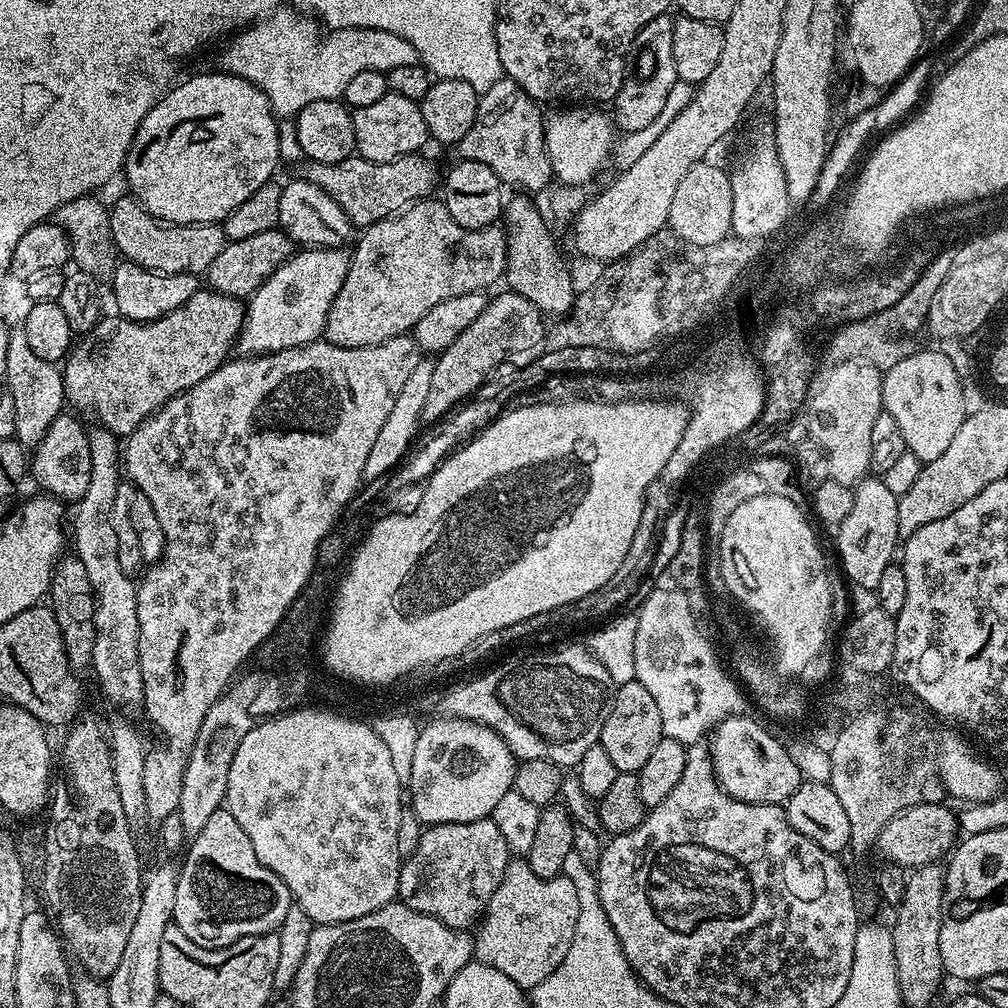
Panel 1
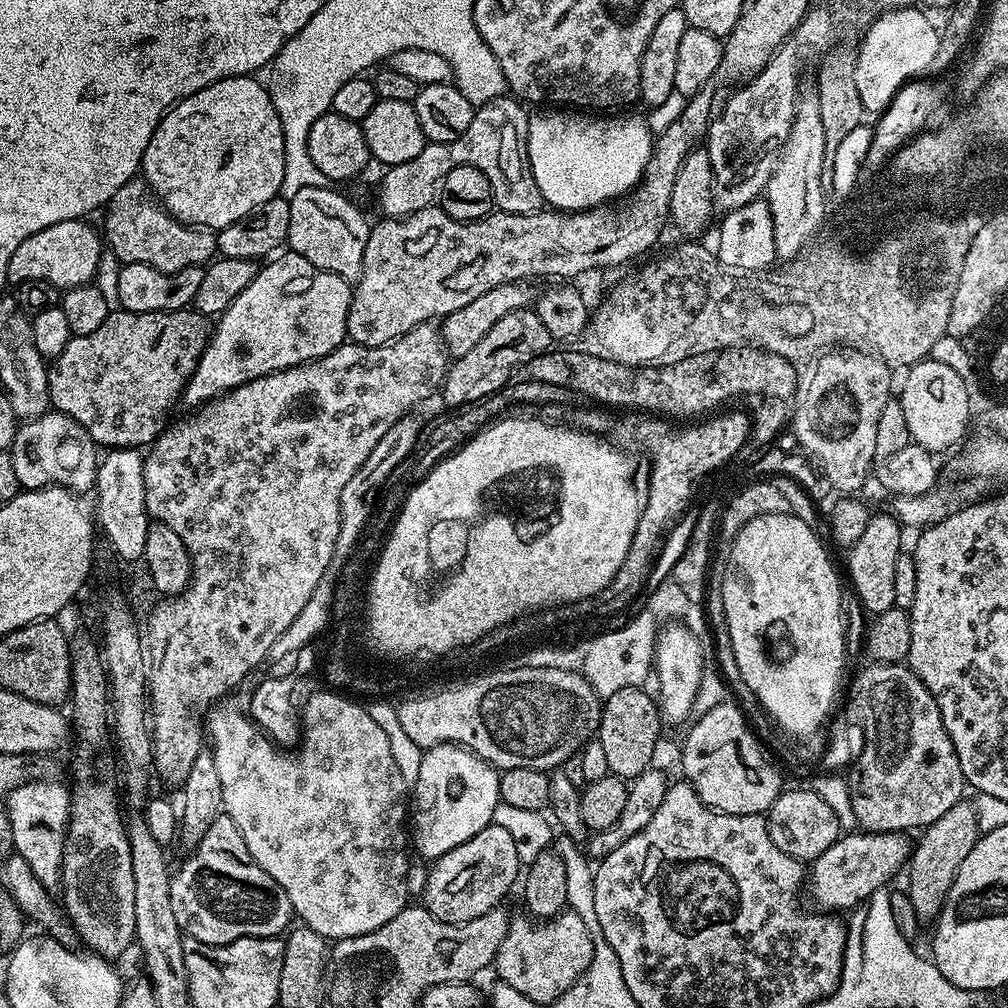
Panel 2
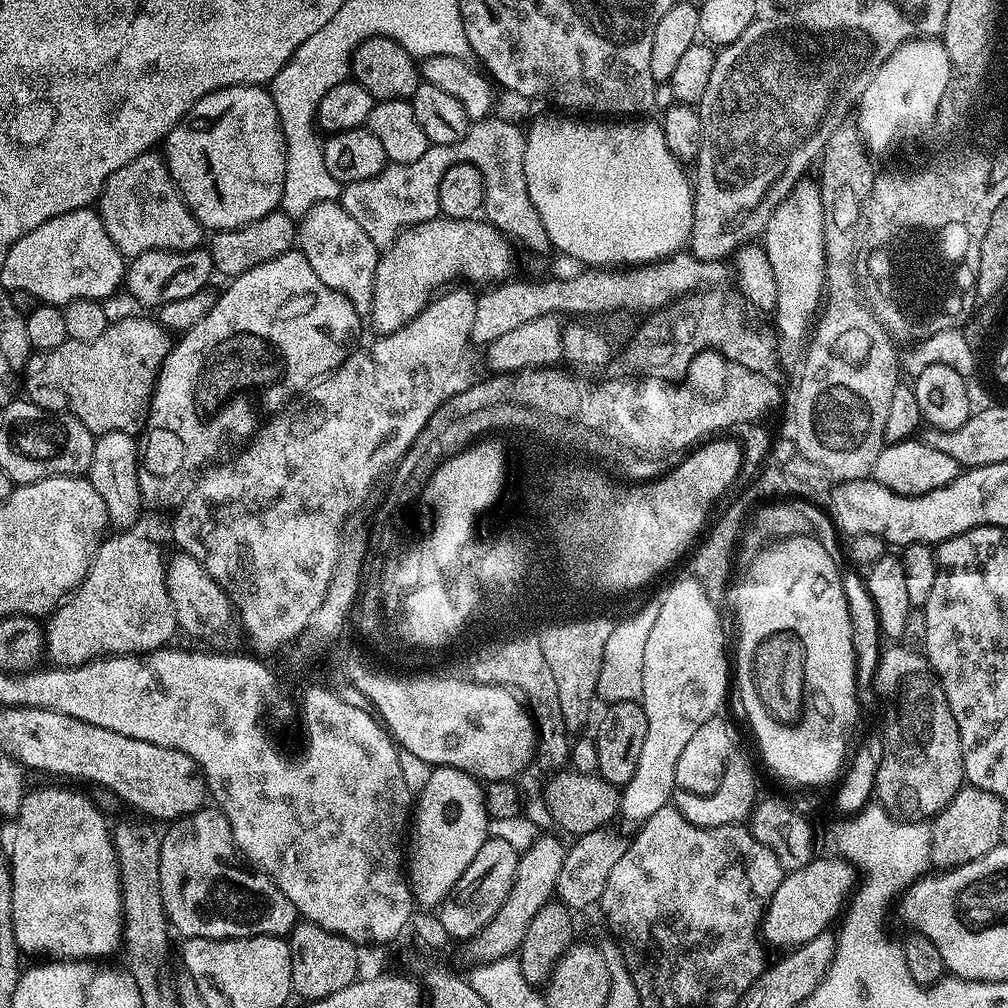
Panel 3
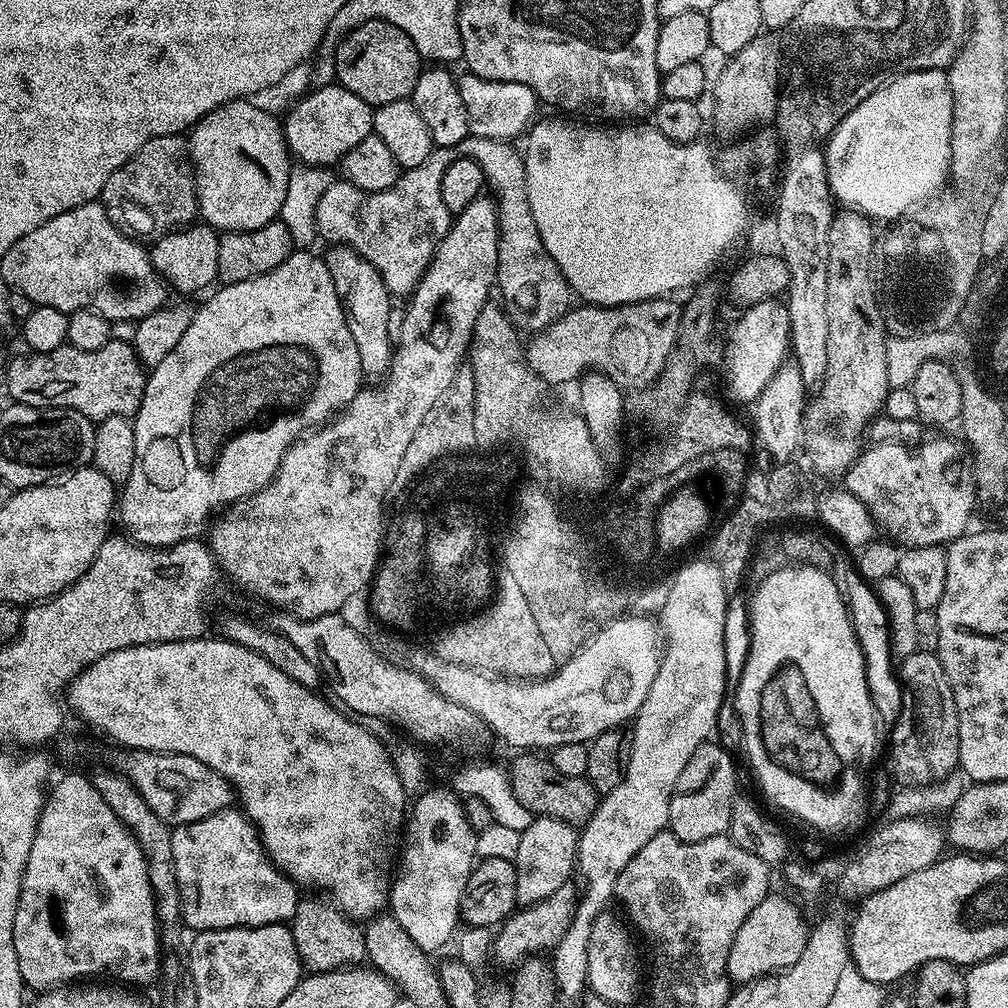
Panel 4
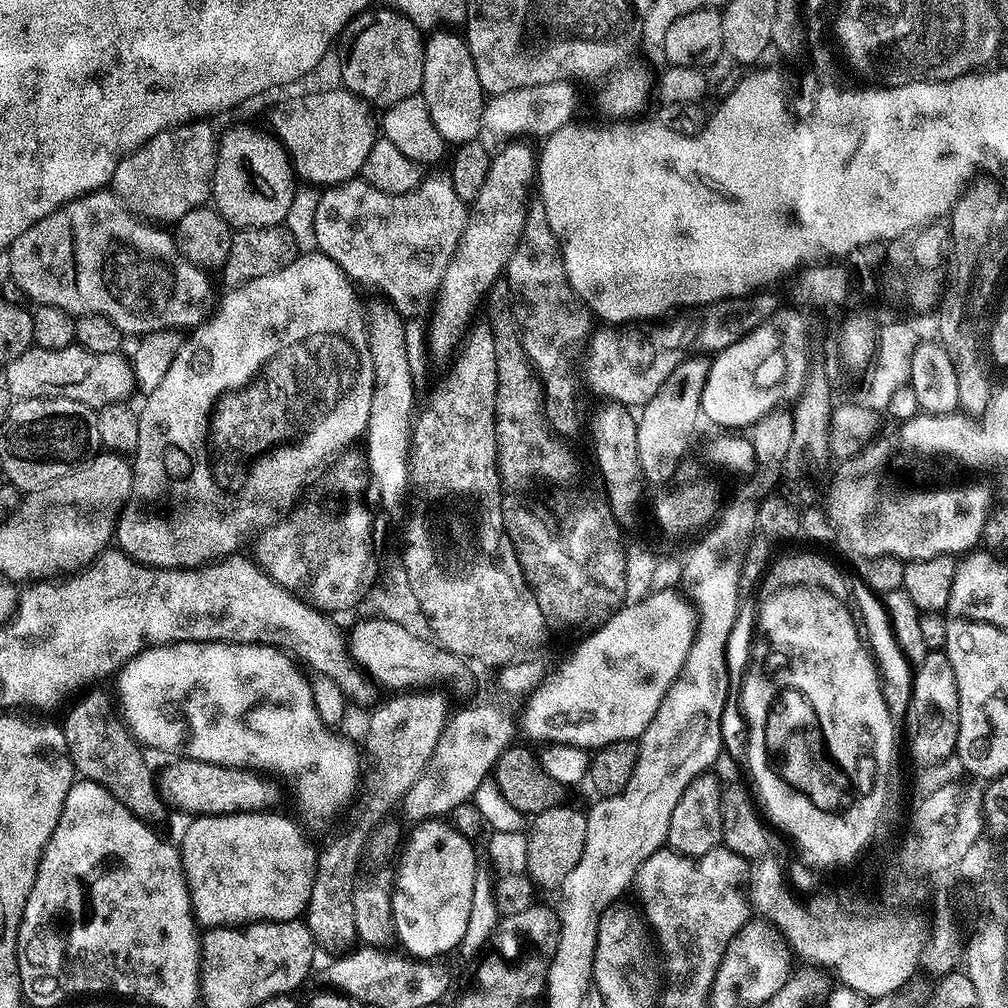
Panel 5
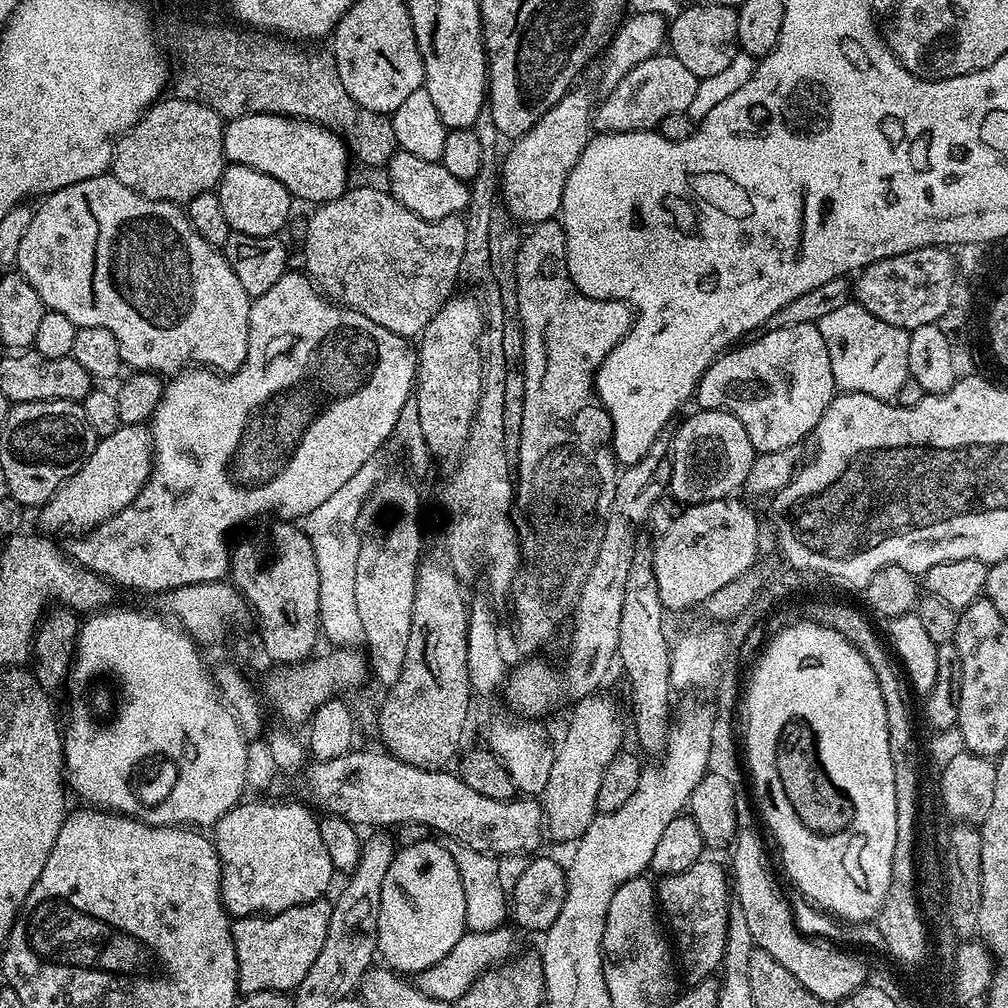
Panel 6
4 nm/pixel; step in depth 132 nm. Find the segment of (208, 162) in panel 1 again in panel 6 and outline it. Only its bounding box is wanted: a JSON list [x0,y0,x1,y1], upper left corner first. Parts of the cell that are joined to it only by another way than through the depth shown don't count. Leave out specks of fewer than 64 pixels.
[218,163,294,236]

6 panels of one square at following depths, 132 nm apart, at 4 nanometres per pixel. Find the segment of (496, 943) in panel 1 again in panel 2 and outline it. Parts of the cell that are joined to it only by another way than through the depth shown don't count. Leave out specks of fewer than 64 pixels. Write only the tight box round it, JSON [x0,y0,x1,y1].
[494,910,594,1006]

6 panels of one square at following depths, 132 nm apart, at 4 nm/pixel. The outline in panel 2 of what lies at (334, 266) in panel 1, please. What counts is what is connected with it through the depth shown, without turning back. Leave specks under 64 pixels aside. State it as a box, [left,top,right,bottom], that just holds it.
[183,250,353,406]

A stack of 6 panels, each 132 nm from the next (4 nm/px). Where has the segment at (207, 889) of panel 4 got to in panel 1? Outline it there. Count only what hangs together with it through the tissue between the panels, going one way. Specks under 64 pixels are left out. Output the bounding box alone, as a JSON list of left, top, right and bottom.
[172,806,294,948]

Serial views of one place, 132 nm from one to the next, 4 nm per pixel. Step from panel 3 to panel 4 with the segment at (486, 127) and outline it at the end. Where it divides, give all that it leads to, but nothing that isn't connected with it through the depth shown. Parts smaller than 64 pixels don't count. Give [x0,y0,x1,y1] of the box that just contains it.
[317,134,574,334]

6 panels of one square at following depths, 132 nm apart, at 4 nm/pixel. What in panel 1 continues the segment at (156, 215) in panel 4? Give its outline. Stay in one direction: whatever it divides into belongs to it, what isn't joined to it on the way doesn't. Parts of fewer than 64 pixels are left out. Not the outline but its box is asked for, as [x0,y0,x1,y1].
[108,194,226,276]

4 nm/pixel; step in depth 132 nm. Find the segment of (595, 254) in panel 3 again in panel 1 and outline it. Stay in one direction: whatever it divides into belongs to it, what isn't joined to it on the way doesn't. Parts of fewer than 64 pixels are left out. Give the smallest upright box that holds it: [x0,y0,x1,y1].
[544,106,618,186]

